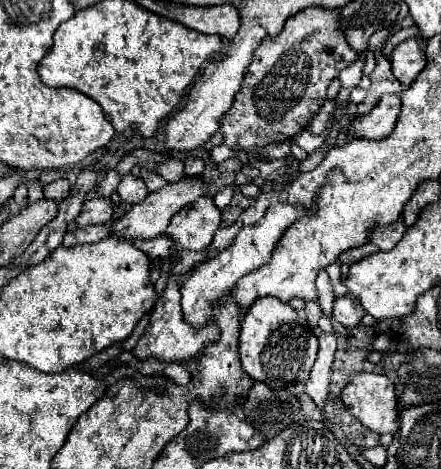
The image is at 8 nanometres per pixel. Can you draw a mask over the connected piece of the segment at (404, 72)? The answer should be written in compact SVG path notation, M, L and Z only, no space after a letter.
M405 39L395 47L391 53L391 63L393 63L393 73L401 81L403 87L409 87L411 81L423 71L425 63L425 51L419 45L417 39Z

